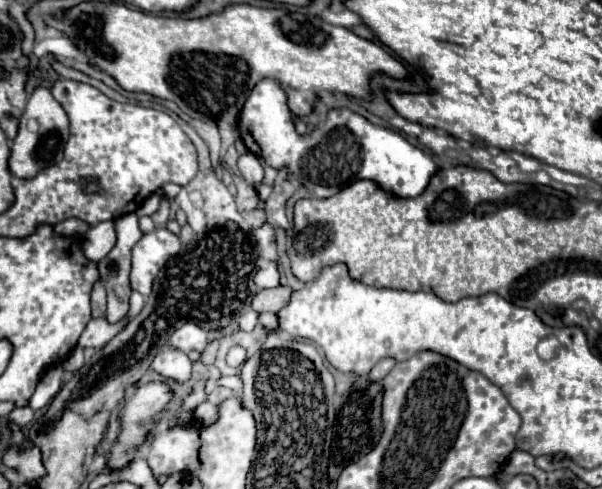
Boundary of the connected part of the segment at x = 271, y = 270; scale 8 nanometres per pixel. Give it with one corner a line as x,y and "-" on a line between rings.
270,262
266,268
260,268
258,272
256,272
256,276
254,276
254,282
256,282
256,286
260,288
260,290
264,290
264,288
276,288
278,286
278,268
276,268
276,264
274,262

